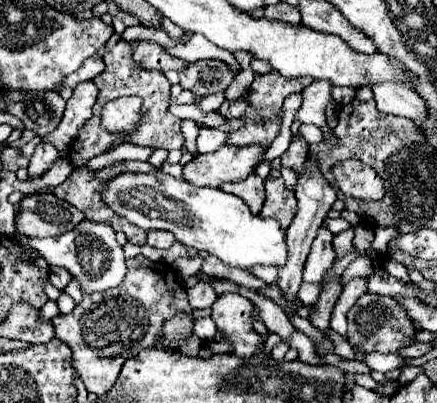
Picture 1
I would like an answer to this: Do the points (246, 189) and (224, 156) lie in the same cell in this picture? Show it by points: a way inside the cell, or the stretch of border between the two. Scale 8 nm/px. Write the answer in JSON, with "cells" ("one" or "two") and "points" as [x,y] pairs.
{"cells":"two","points":[[220,188],[224,183],[227,182],[243,181],[246,177],[248,177],[248,175],[251,175],[255,172]]}

